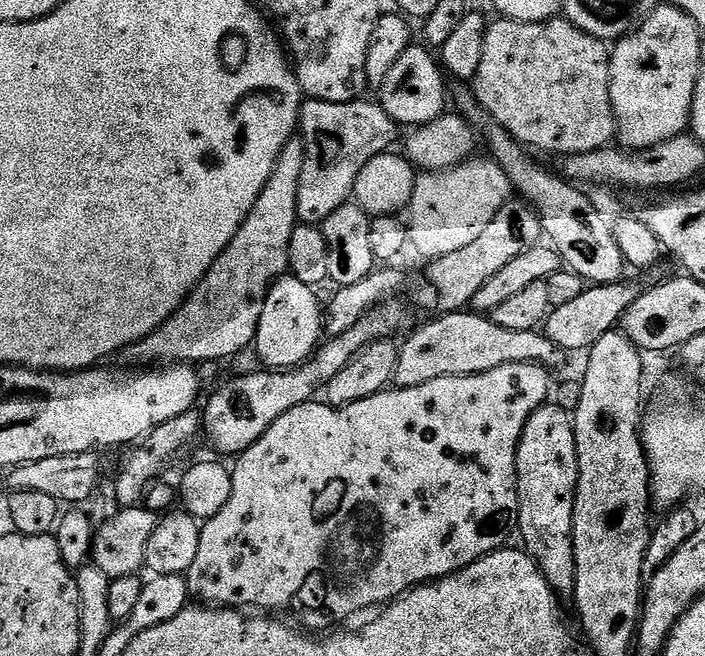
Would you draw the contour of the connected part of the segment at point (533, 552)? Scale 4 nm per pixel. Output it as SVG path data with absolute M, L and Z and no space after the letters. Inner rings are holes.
M555 402L544 404L526 422L516 455L516 489L518 490L518 536L524 539L523 551L527 552L542 570L546 582L561 598L571 597L576 590L576 563L572 523L574 502L578 486L578 454L576 453L576 426L573 417Z

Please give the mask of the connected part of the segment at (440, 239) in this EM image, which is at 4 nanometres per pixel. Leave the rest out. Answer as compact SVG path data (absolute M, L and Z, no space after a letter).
M473 158L441 172L421 171L406 209L409 233L415 243L416 240L420 243L420 252L427 258L454 254L454 250L462 250L462 246L475 242L478 234L494 222L498 210L502 210L513 192L502 166L491 158Z

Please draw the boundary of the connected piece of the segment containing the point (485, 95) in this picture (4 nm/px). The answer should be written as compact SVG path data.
M507 18L493 19L486 30L486 38L482 42L482 62L478 62L475 80L471 81L470 88L475 93L478 103L486 109L501 124L517 143L529 149L537 148L540 152L557 152L560 158L582 154L590 150L607 148L613 143L616 136L616 119L610 102L610 48L605 41L594 38L573 26L567 18L553 18L541 20L538 24L524 24L520 20Z

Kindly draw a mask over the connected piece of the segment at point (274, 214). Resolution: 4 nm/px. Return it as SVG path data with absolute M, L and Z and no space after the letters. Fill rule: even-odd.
M293 138L282 150L278 162L274 166L274 174L270 174L270 182L258 194L258 202L254 202L254 210L242 222L238 234L226 246L226 250L210 266L210 270L198 282L198 286L184 300L184 305L167 320L156 332L152 332L145 340L139 340L124 349L122 359L128 366L167 366L169 364L191 364L201 366L207 360L224 360L235 358L240 352L251 349L256 339L259 318L262 316L263 304L272 284L288 272L288 247L290 234L294 234L298 223L298 188L302 176L304 141Z

